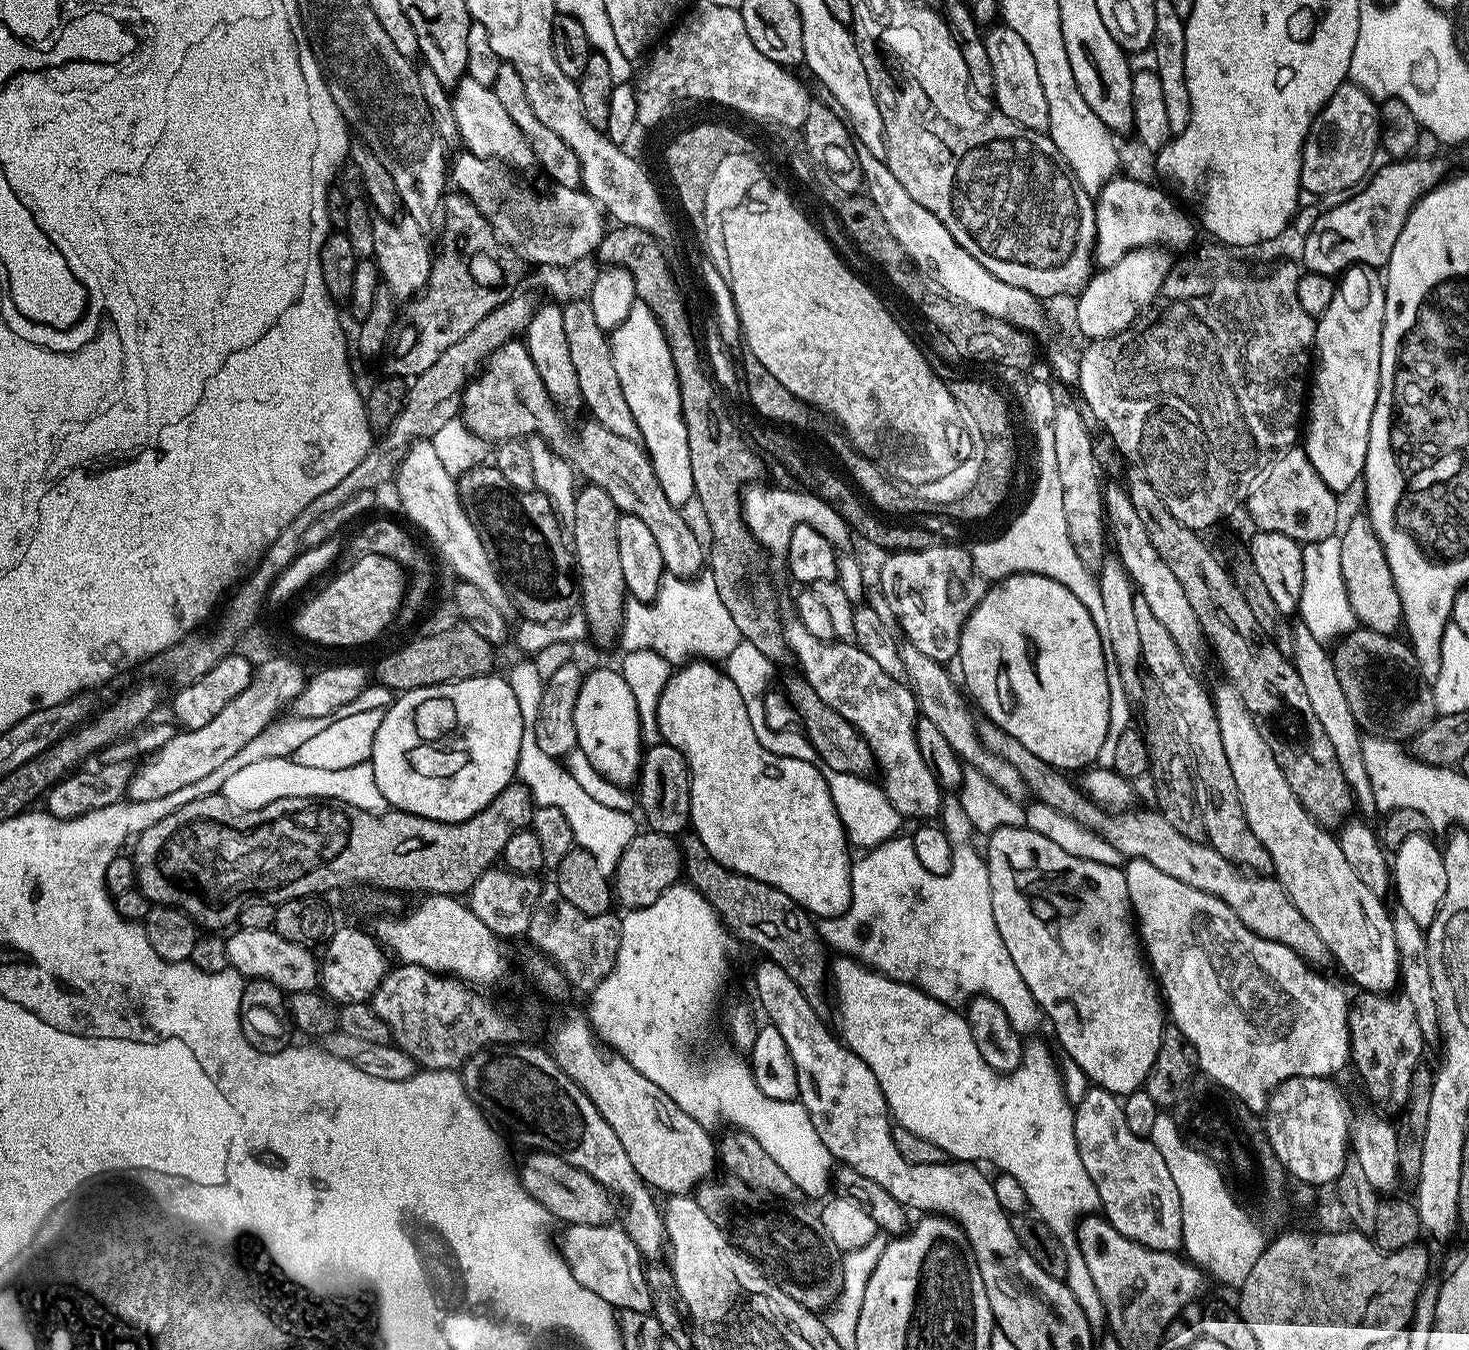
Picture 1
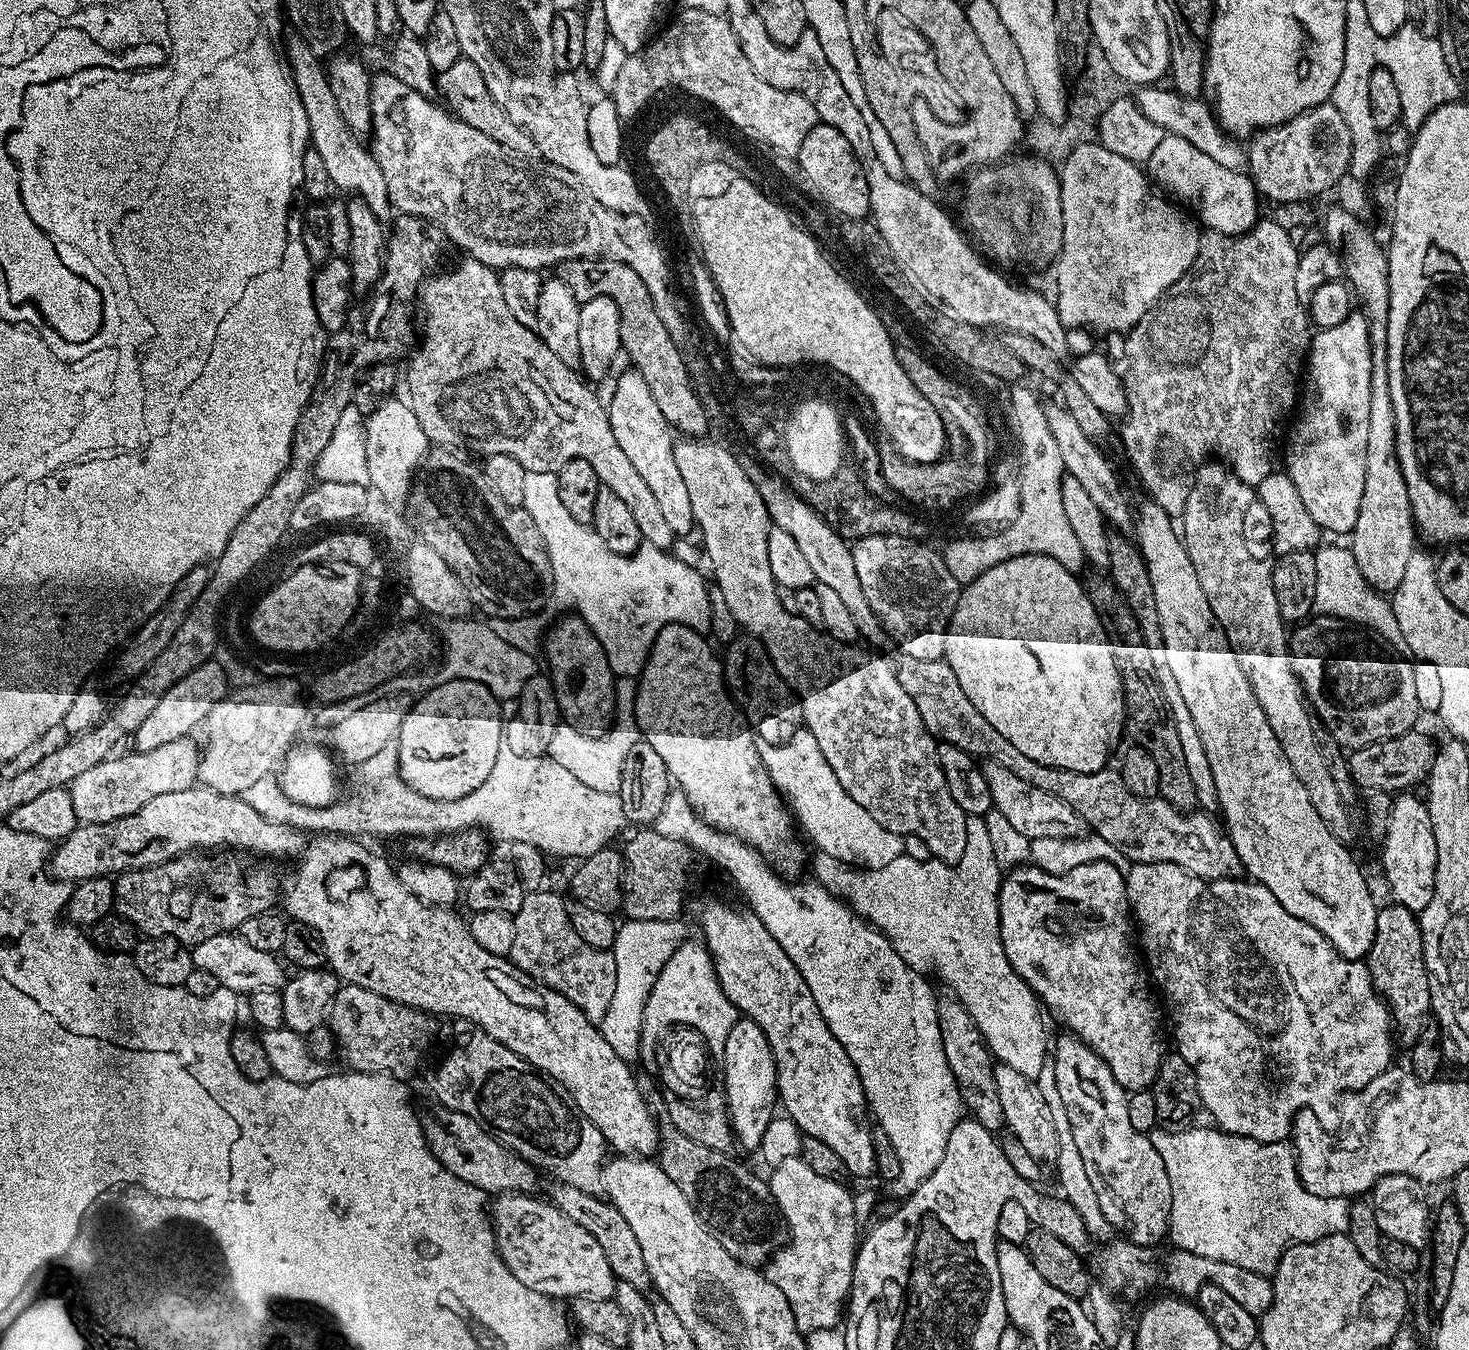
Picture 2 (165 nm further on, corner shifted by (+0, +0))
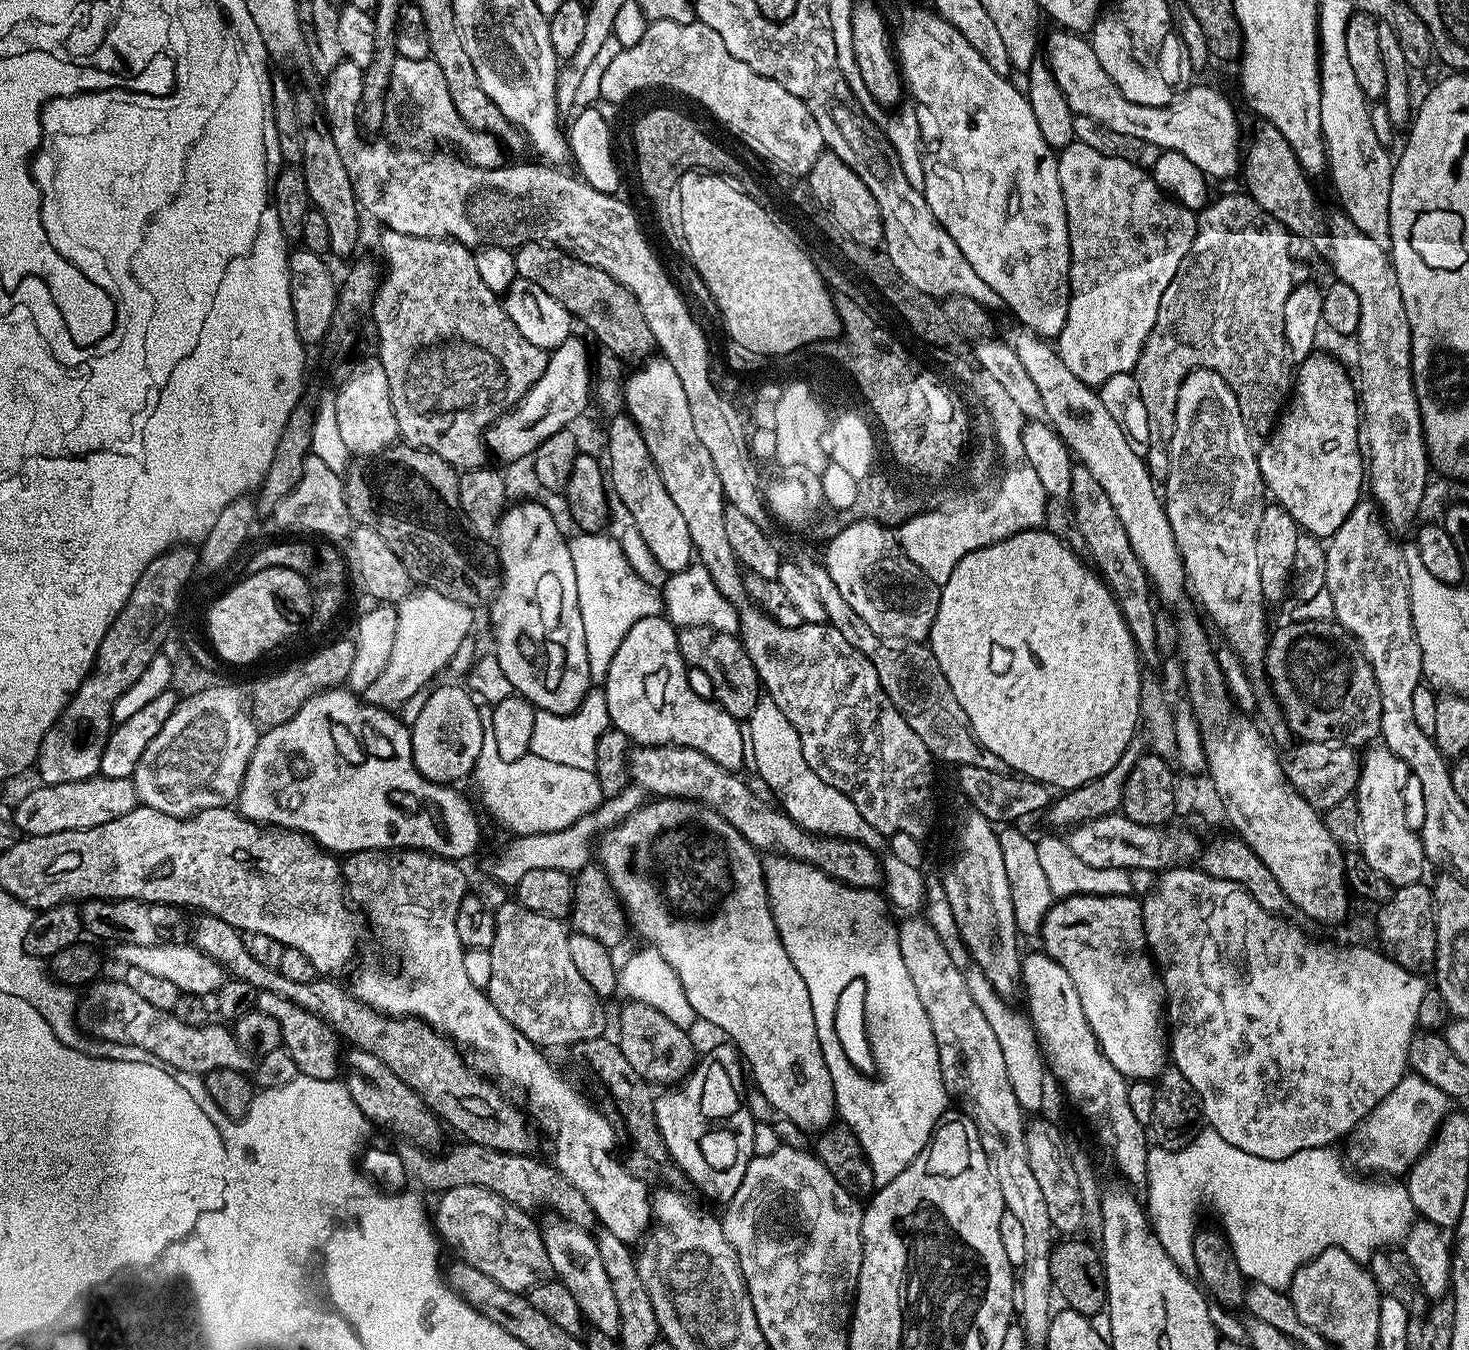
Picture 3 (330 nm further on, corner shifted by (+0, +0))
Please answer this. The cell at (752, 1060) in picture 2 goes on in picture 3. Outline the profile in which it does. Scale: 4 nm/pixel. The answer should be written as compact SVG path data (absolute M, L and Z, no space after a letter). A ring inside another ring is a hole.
M727 1042L704 1054L702 1063L688 1073L679 1090L664 1090L661 1091L664 1093L656 1096L656 1125L662 1134L668 1155L672 1157L672 1163L684 1173L689 1185L693 1184L710 1199L721 1202L732 1200L734 1194L738 1194L738 1186L742 1186L742 1178L746 1178L746 1166L754 1155L754 1130L757 1122L746 1103L744 1076L746 1080L742 1057Z

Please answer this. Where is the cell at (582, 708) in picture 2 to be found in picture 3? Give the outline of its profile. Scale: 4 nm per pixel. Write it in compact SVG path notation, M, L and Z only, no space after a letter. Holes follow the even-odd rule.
M514 504L500 517L500 523L496 526L496 535L494 537L494 543L496 543L494 552L498 557L499 567L502 569L496 595L490 601L490 609L492 608L492 636L496 639L494 655L498 665L502 668L503 674L506 674L506 678L509 679L515 695L529 700L539 711L549 711L550 714L554 715L570 715L572 712L578 711L580 703L586 698L590 681L586 671L586 630L582 630L582 614L578 610L578 582L574 578L574 562L570 558L570 550L568 549L569 537L567 535L564 536L559 522L552 517L552 512L546 505Z

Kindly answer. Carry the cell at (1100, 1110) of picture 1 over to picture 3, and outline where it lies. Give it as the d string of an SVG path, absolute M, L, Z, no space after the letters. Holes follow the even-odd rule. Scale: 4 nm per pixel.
M1037 950L1021 959L1020 975L1022 993L1028 999L1026 1015L1044 1053L1047 1071L1056 1075L1057 1082L1064 1087L1073 1106L1092 1127L1097 1142L1112 1155L1117 1170L1125 1176L1123 1179L1129 1185L1143 1185L1150 1147L1145 1125L1140 1124L1130 1111L1129 1081L1112 1065L1110 1058L1102 1054L1098 1038L1094 1030L1090 1030L1090 1022L1086 1022L1082 998L1078 998L1078 990L1070 974L1066 974L1065 968L1058 966L1058 962L1054 962L1047 952Z

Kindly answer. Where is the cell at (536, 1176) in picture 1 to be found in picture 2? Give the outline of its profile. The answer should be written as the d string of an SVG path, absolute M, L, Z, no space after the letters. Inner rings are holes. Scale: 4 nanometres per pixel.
M435 1106L423 1113L424 1137L429 1150L462 1182L482 1190L486 1194L532 1194L537 1190L537 1169L517 1152L502 1146L474 1118L443 1106Z

